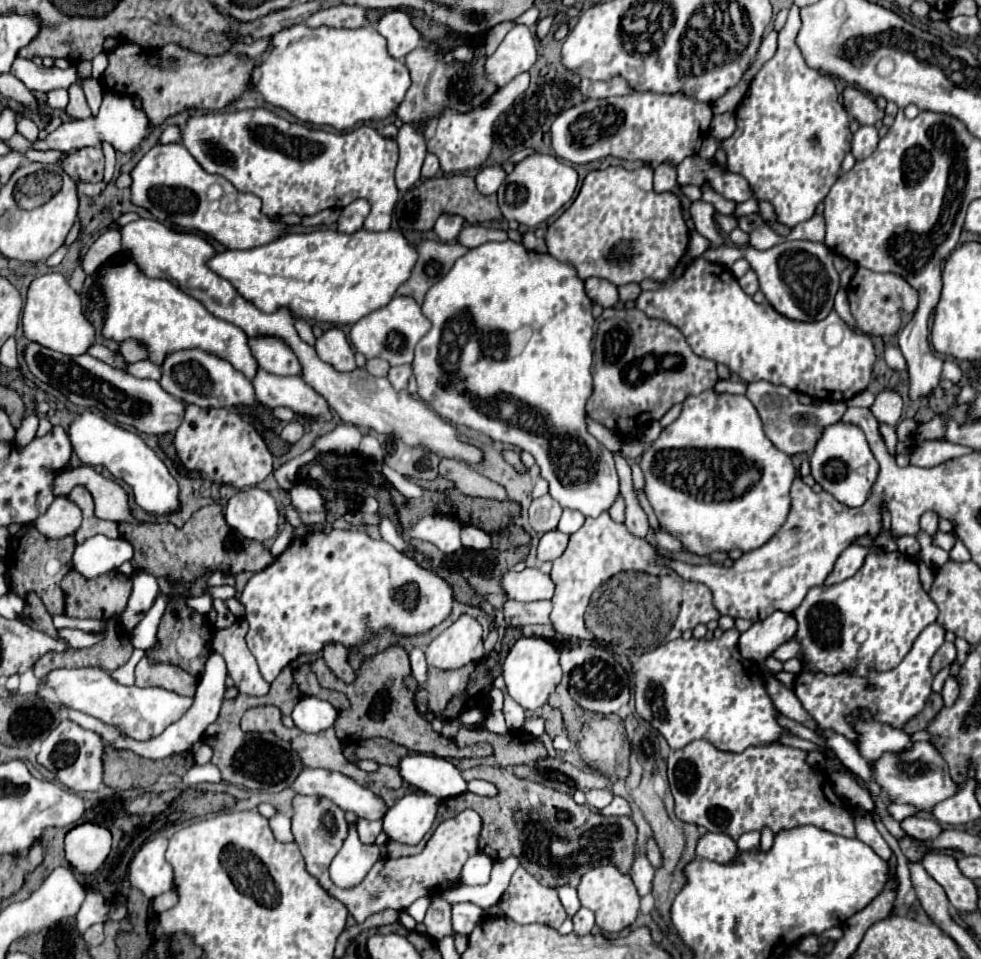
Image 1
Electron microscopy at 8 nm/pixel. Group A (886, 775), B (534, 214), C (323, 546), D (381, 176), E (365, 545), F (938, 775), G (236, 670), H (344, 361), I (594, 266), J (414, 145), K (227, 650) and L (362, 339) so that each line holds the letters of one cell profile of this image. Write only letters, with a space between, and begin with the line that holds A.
A F
B
C E
D
G K
H
I
J
L

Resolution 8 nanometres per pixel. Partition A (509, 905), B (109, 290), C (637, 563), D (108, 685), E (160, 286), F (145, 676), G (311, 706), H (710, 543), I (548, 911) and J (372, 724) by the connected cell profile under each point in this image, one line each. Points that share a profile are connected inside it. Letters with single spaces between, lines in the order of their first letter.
A I
B E
C
D
F
G
H
J

